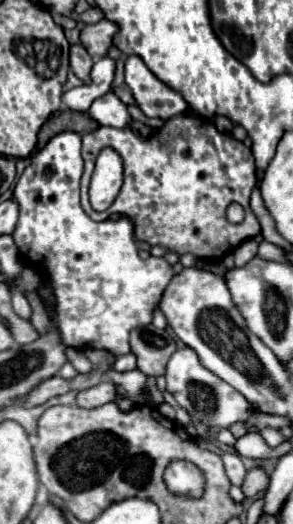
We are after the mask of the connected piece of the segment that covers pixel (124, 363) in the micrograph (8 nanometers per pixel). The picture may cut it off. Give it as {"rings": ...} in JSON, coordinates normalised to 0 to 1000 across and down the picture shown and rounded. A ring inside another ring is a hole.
{"rings":[[[451,676],[396,683],[396,691],[382,695],[382,706],[396,706],[396,710],[437,710],[437,706],[457,706],[457,702],[464,702],[464,683]]]}

